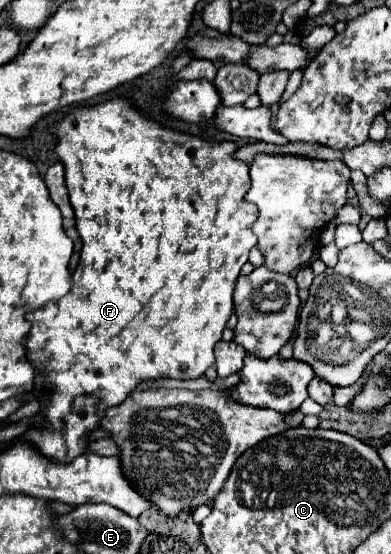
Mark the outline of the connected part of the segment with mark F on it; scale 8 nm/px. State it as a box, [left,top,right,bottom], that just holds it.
[20,99,258,463]

